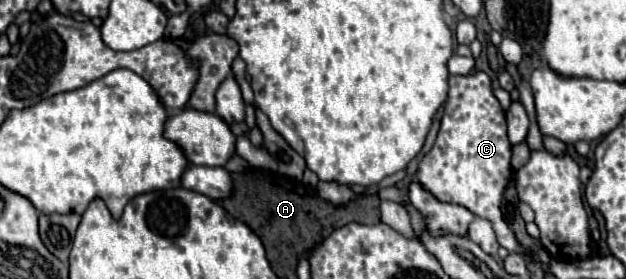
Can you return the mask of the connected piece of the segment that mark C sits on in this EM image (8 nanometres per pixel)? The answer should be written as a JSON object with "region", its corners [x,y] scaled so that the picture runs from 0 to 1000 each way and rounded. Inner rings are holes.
{"region":[[[770,251],[751,258],[744,272],[719,265],[716,308],[719,323],[696,509],[690,538],[674,559],[661,645],[696,717],[741,738],[754,767],[783,789],[796,875],[812,903],[834,910],[837,896],[827,882],[818,824],[802,781],[802,710],[818,631],[818,523],[808,487],[808,416],[786,330],[783,280]]]}

